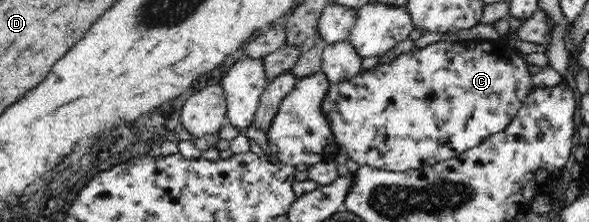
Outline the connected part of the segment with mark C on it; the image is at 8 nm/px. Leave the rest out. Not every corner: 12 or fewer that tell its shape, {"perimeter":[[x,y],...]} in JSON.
{"perimeter":[[502,40],[439,41],[330,84],[360,166],[431,166],[534,87]]}

